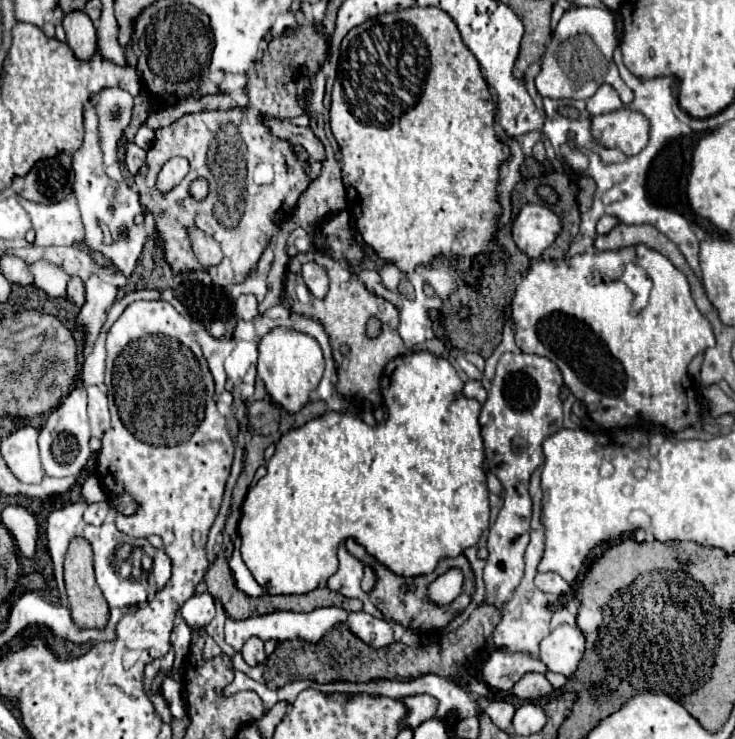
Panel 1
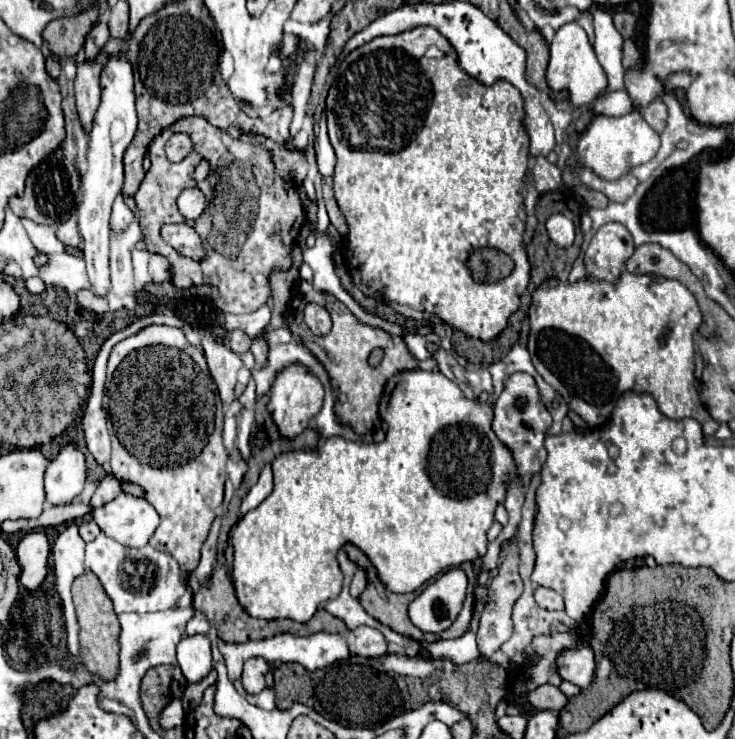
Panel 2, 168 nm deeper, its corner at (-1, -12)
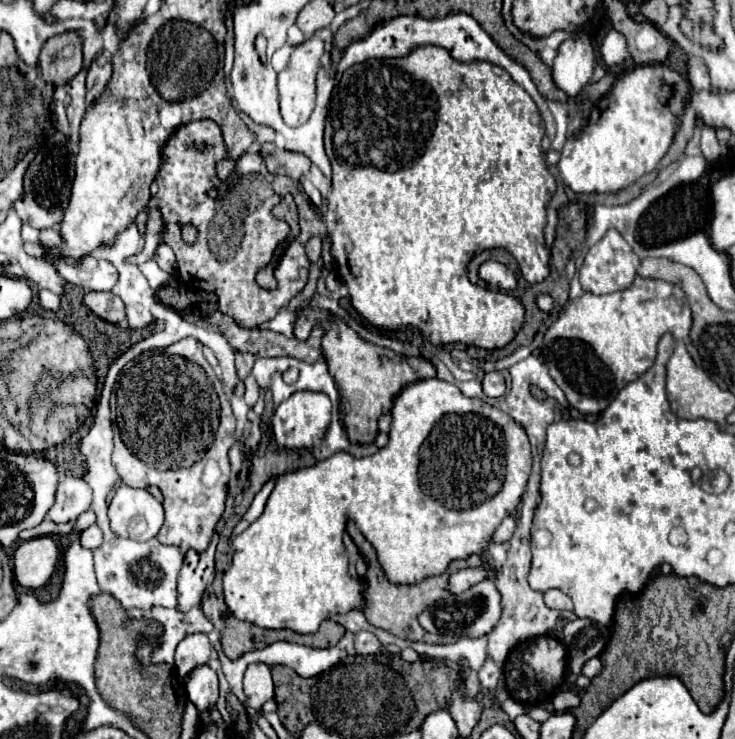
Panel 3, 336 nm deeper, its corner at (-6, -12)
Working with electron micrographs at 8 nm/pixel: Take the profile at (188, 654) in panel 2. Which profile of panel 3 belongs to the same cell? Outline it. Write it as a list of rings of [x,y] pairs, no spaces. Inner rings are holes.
[[[198,664],[190,670],[186,692],[190,702],[196,704],[196,708],[202,712],[204,708],[216,704],[218,698],[218,676],[208,664]]]

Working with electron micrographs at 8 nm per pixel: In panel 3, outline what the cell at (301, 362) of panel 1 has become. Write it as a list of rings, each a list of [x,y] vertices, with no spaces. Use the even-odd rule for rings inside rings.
[[[300,390],[286,398],[272,416],[272,432],[280,446],[284,448],[312,448],[316,436],[324,436],[330,424],[330,400],[322,392]]]

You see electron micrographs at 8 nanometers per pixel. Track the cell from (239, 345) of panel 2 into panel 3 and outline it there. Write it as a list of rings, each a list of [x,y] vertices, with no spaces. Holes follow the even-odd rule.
[[[236,352],[236,370],[238,370],[238,376],[242,380],[250,374],[254,360],[256,360],[256,356],[250,352]]]

